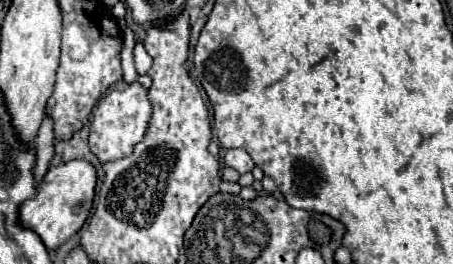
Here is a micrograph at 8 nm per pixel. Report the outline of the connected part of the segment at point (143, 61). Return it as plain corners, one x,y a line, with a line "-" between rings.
137,43
135,45
135,69
137,69
137,73
139,75
145,75
147,71
149,71
149,67
151,67
151,57
147,55
147,51
145,51
145,47
141,45
141,43

